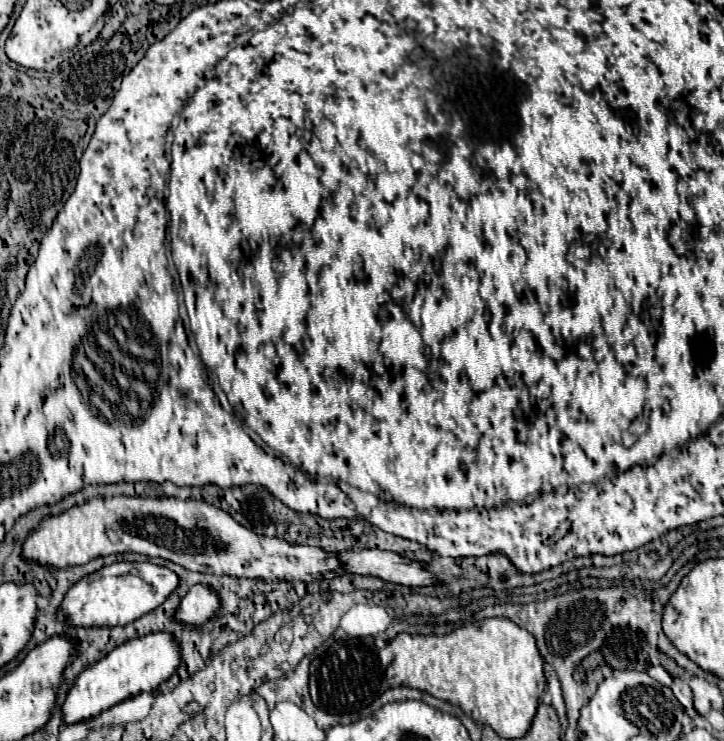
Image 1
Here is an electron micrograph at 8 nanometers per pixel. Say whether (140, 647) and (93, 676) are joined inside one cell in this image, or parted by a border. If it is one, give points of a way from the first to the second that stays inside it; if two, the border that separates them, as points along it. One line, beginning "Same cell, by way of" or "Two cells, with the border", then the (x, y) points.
Same cell, by way of (115, 677)

